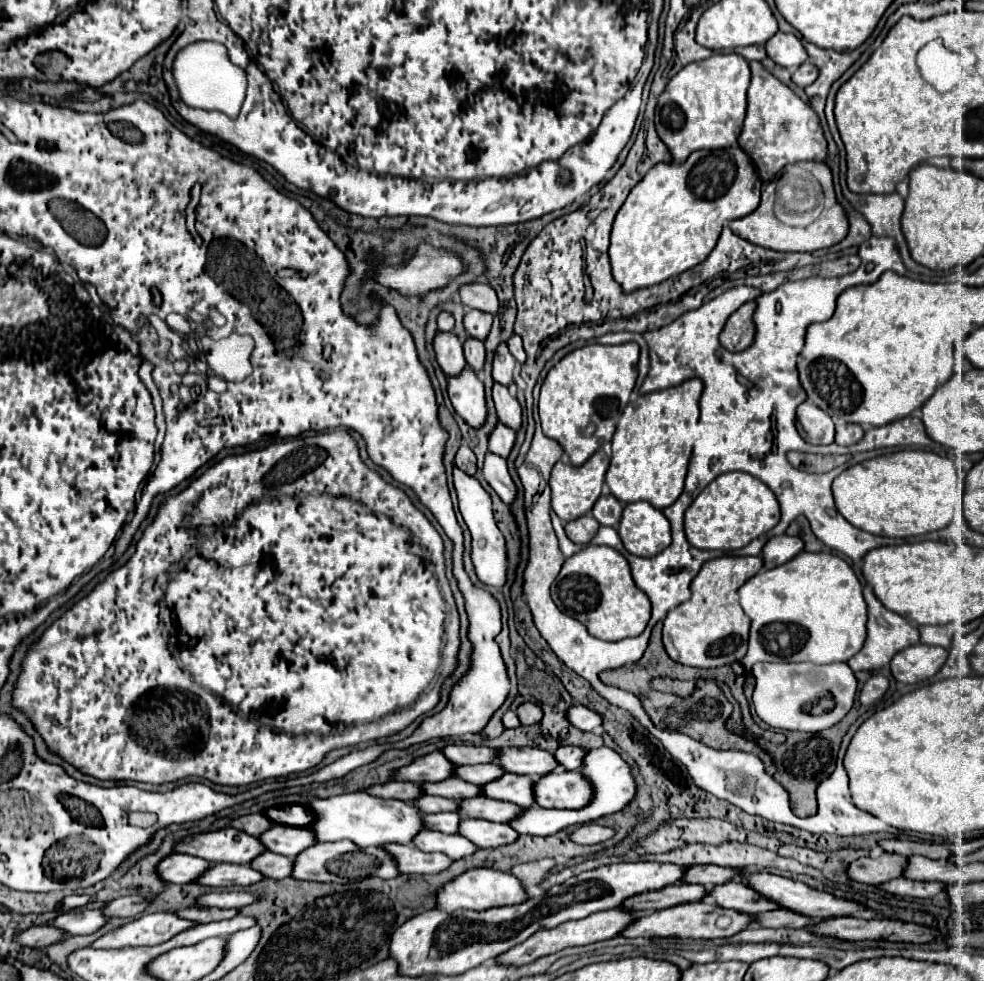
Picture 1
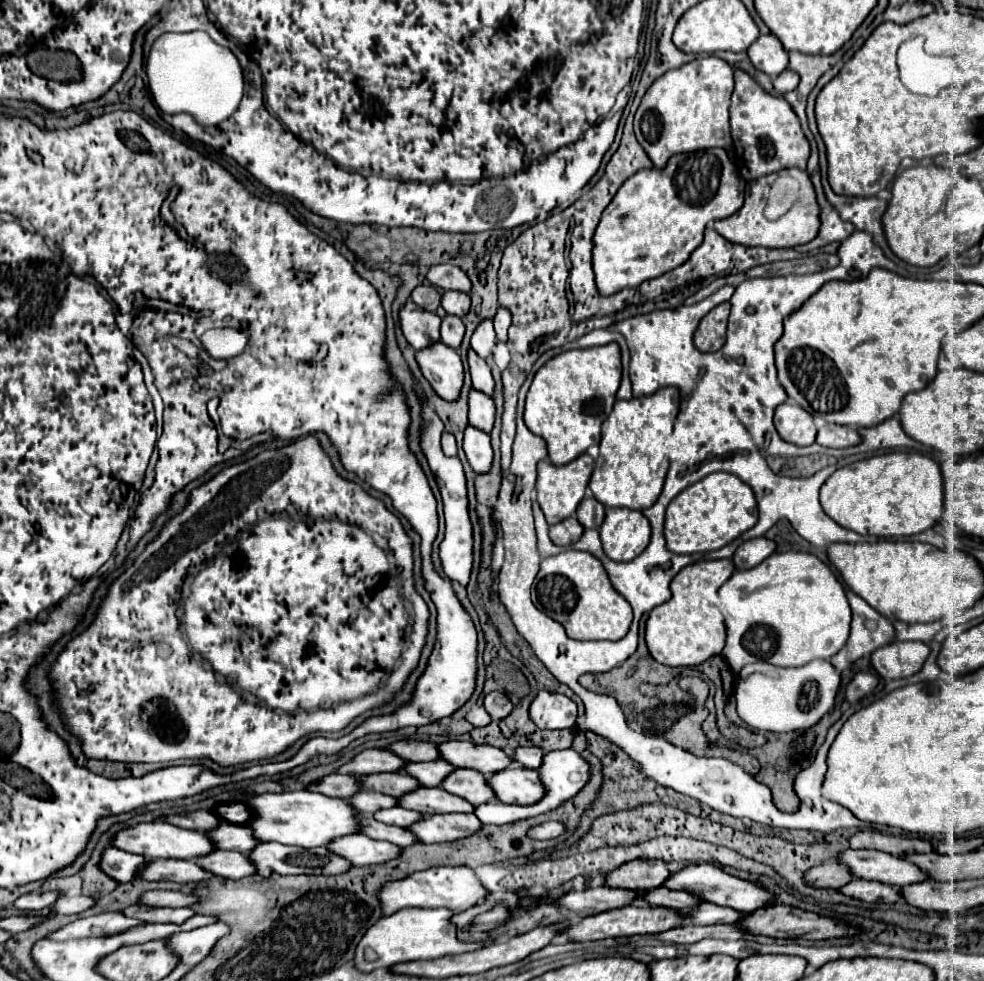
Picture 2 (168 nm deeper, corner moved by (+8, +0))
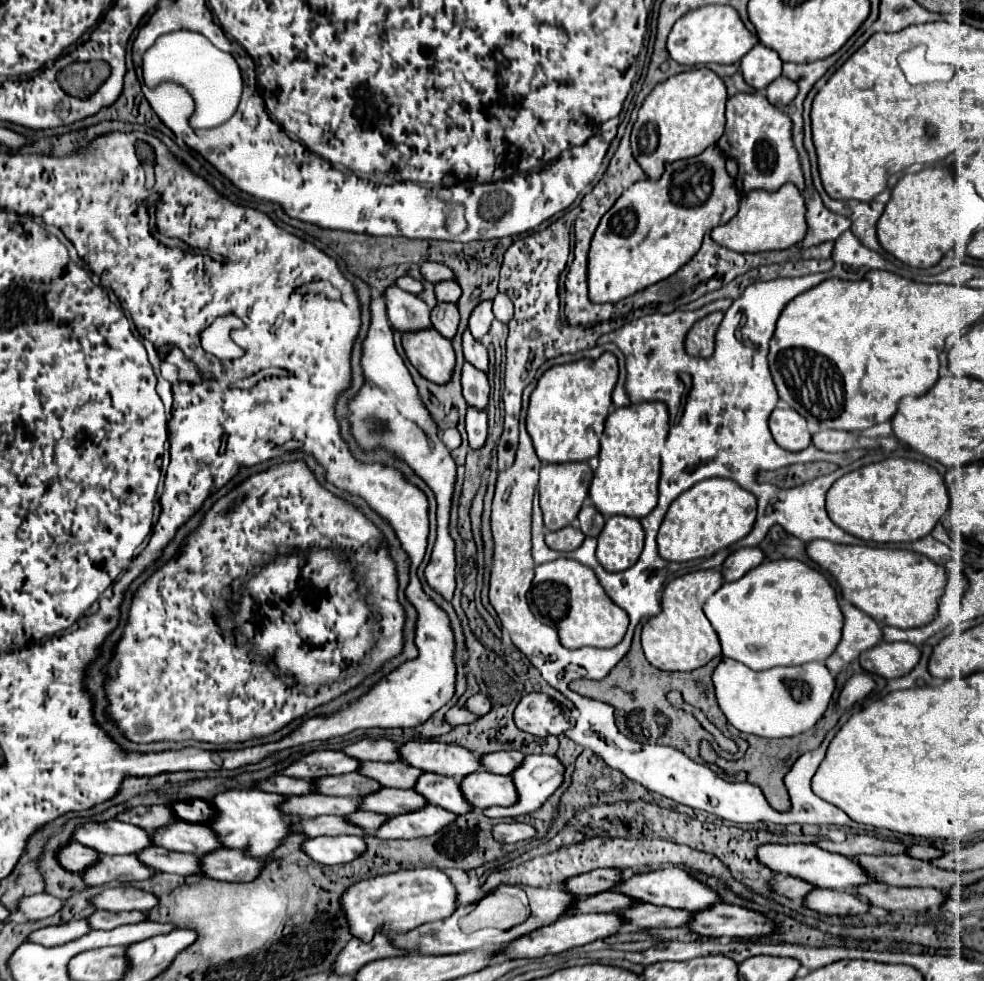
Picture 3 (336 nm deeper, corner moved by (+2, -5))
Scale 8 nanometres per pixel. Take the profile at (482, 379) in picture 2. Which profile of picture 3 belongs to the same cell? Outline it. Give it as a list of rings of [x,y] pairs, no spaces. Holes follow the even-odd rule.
[[[469,329],[463,331],[463,355],[471,365],[475,365],[481,371],[487,371],[487,365],[489,365],[487,349],[485,349],[485,345],[481,345],[479,341],[473,339]]]

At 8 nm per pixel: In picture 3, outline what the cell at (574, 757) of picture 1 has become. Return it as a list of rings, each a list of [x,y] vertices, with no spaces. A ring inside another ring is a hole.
[[[497,751],[497,753],[487,753],[481,757],[479,763],[483,763],[483,769],[497,773],[497,775],[509,775],[519,763],[523,761],[523,753],[519,751]]]

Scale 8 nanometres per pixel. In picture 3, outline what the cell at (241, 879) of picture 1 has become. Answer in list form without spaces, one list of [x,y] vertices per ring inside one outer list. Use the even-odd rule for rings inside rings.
[[[99,855],[99,859],[79,873],[85,885],[131,883],[151,877],[155,871],[145,867],[135,855]]]

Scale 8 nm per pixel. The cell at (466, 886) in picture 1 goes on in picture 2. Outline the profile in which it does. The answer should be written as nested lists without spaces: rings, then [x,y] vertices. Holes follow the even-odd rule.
[[[443,866],[443,868],[429,868],[423,872],[417,872],[405,880],[389,882],[379,892],[379,900],[383,906],[383,914],[389,916],[397,910],[403,910],[405,906],[413,908],[449,908],[455,912],[463,912],[481,900],[485,900],[489,890],[479,882],[475,876],[475,870],[469,866]]]

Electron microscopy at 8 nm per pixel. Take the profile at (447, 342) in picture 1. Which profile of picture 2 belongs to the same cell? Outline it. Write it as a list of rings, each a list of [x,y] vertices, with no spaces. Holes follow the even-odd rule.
[[[407,302],[401,310],[401,330],[415,350],[423,350],[425,346],[431,346],[431,342],[441,340],[441,318]]]

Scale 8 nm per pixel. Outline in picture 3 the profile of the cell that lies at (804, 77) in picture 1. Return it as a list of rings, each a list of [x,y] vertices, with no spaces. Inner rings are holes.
[[[777,77],[769,87],[767,87],[767,99],[775,107],[785,107],[789,105],[797,95],[797,85],[791,83],[787,77]]]

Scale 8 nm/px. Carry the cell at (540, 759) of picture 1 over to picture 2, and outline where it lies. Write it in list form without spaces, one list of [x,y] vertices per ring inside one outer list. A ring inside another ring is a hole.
[[[443,742],[439,744],[441,756],[457,768],[473,768],[493,776],[513,764],[513,758],[495,746],[479,746],[473,742]]]

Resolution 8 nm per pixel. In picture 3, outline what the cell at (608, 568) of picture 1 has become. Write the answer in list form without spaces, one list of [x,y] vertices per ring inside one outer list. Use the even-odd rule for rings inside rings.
[[[565,557],[535,567],[531,605],[535,609],[535,617],[541,623],[553,627],[561,645],[567,649],[615,647],[623,639],[629,625],[627,613],[605,595],[593,569]]]

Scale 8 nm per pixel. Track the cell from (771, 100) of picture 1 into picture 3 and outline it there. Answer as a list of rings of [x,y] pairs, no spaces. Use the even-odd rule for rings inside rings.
[[[739,93],[727,101],[725,109],[725,133],[717,141],[717,147],[725,157],[731,157],[739,165],[735,187],[739,195],[755,189],[777,191],[785,183],[795,183],[803,191],[803,173],[797,151],[791,141],[791,121],[777,107],[773,107],[765,95]]]

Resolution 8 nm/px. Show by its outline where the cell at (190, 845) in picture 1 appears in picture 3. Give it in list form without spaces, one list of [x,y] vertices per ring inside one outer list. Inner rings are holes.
[[[121,821],[77,825],[73,831],[73,841],[107,855],[135,855],[151,845],[145,829]]]

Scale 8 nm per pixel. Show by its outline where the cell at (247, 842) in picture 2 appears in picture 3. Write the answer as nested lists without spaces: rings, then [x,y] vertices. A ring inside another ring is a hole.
[[[175,821],[171,825],[153,829],[151,839],[155,839],[155,843],[165,843],[159,847],[165,847],[169,851],[181,851],[193,855],[205,855],[207,851],[221,847],[215,833],[207,825],[187,823],[187,821]],[[191,847],[199,847],[199,849],[191,849]]]

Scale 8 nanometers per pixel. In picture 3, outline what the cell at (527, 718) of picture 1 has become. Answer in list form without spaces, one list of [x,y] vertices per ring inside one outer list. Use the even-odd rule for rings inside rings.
[[[481,693],[469,697],[465,705],[467,705],[467,709],[469,709],[473,715],[485,715],[487,711],[491,711],[491,703],[489,703],[489,699],[487,699],[485,695],[481,695]]]

